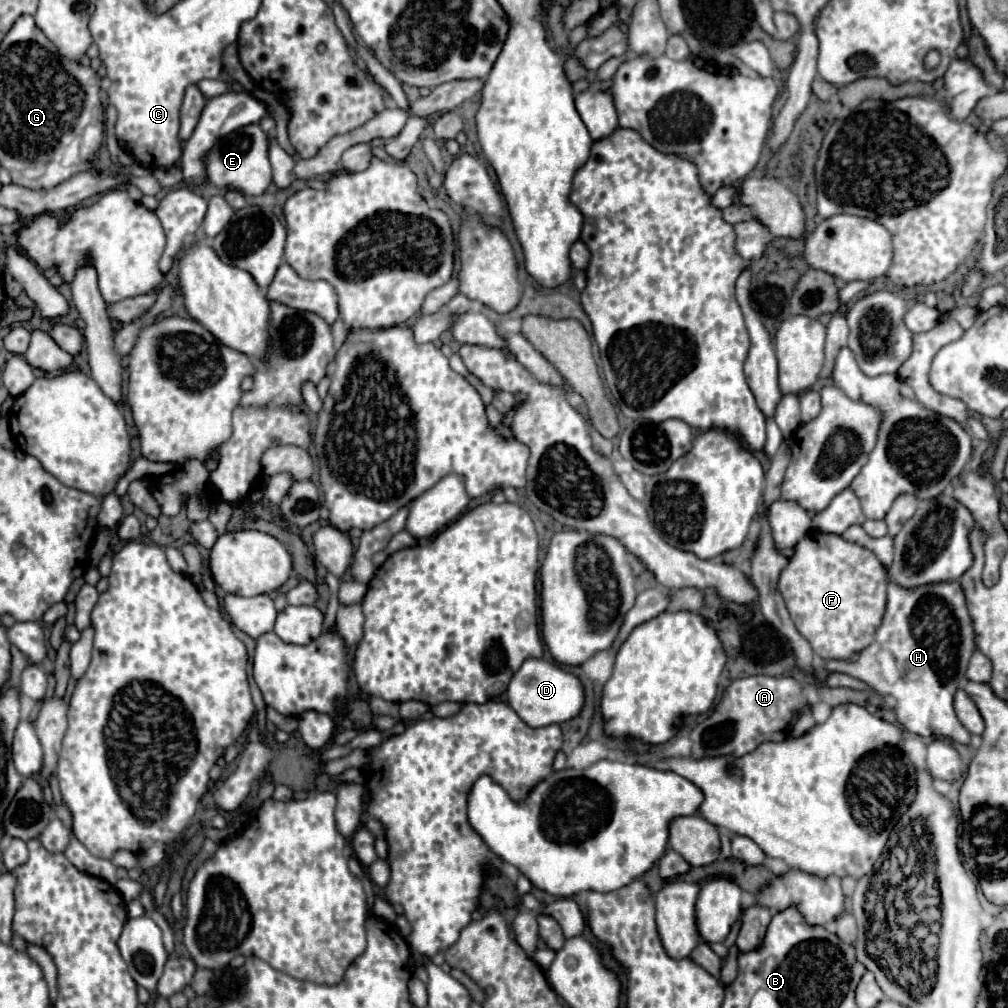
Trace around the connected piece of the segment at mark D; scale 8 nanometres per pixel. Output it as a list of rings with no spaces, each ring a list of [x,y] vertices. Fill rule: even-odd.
[[[528,658],[522,664],[522,668],[512,676],[508,690],[506,690],[506,698],[512,710],[528,726],[538,728],[538,726],[548,726],[548,724],[562,724],[578,716],[578,712],[584,706],[584,688],[574,674],[562,670],[558,664]]]

